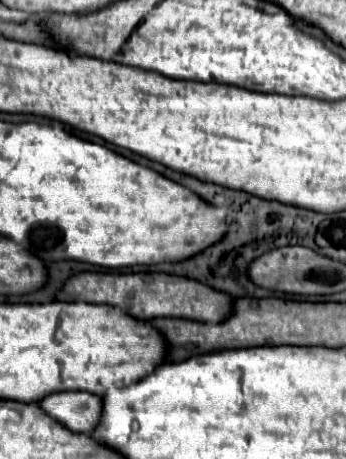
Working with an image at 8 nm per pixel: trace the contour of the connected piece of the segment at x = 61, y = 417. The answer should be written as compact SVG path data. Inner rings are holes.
M87 391L51 393L37 401L37 405L73 433L91 433L101 411L99 395Z

